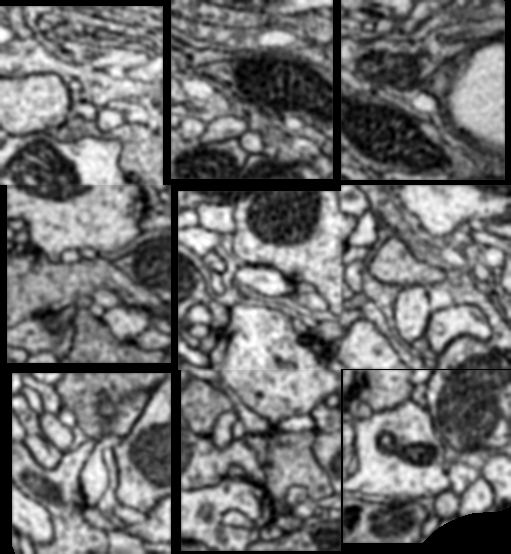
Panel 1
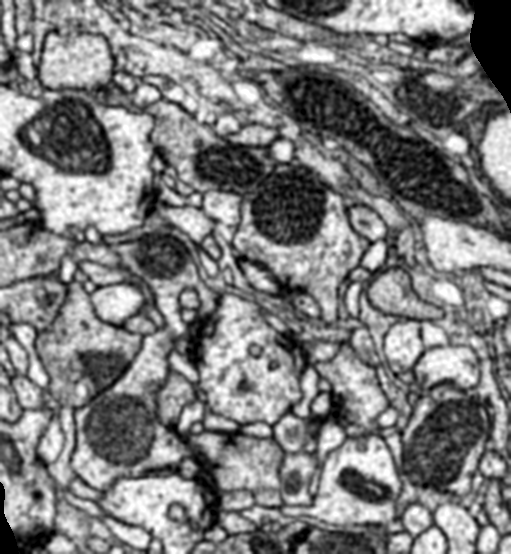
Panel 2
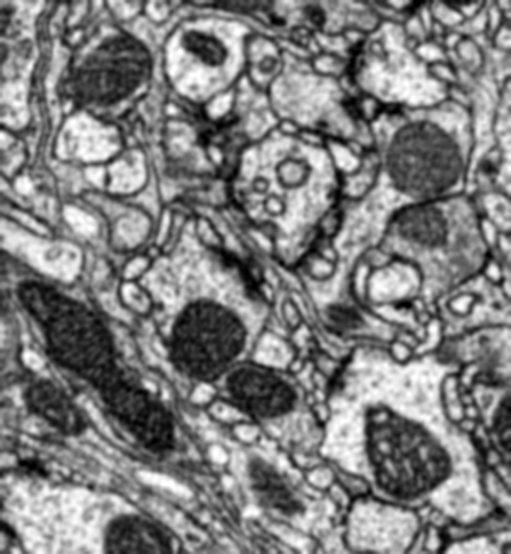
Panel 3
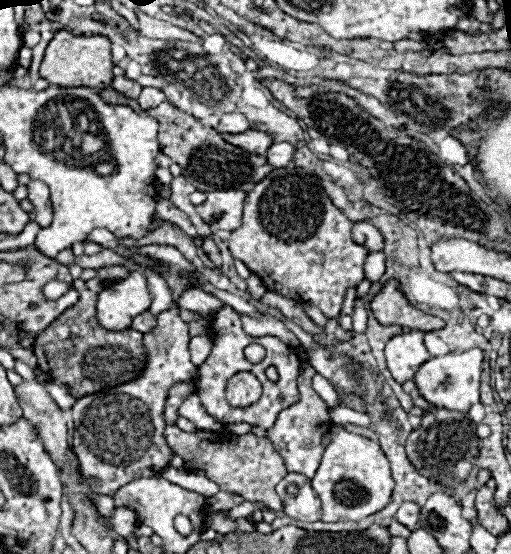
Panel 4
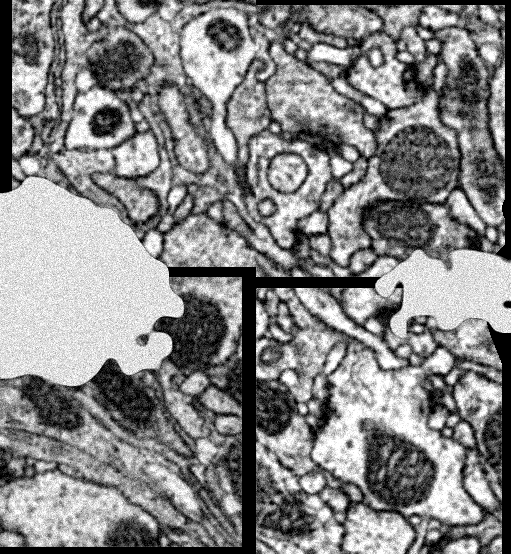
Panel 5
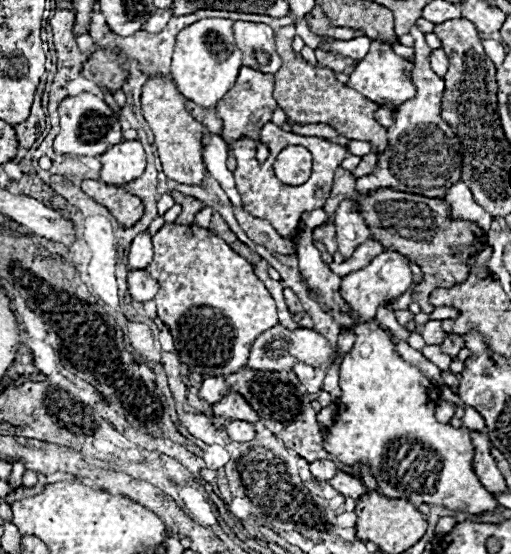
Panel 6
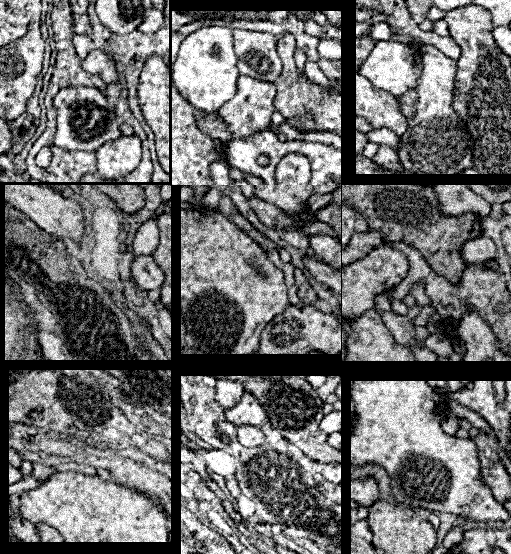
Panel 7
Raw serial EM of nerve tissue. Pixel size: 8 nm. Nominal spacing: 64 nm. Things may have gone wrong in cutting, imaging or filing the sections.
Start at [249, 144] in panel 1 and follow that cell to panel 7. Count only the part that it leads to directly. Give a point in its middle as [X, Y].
[228, 393]

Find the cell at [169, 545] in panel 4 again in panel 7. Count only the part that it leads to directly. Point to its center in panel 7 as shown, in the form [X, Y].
[394, 67]

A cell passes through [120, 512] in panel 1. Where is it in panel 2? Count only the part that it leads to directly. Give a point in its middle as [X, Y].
[78, 487]

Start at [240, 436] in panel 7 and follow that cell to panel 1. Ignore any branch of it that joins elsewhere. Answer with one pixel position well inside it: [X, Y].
[190, 128]

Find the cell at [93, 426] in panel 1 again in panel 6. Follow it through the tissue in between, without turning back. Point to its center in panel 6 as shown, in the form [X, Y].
[418, 227]

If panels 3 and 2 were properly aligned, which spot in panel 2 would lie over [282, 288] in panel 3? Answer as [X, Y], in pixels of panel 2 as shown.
[227, 272]

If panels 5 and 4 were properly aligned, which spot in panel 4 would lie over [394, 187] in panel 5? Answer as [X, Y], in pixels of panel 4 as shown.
[135, 401]

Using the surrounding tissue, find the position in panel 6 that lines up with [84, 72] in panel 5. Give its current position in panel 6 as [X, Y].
[72, 82]

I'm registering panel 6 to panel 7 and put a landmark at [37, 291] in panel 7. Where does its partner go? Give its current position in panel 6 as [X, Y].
[33, 300]

